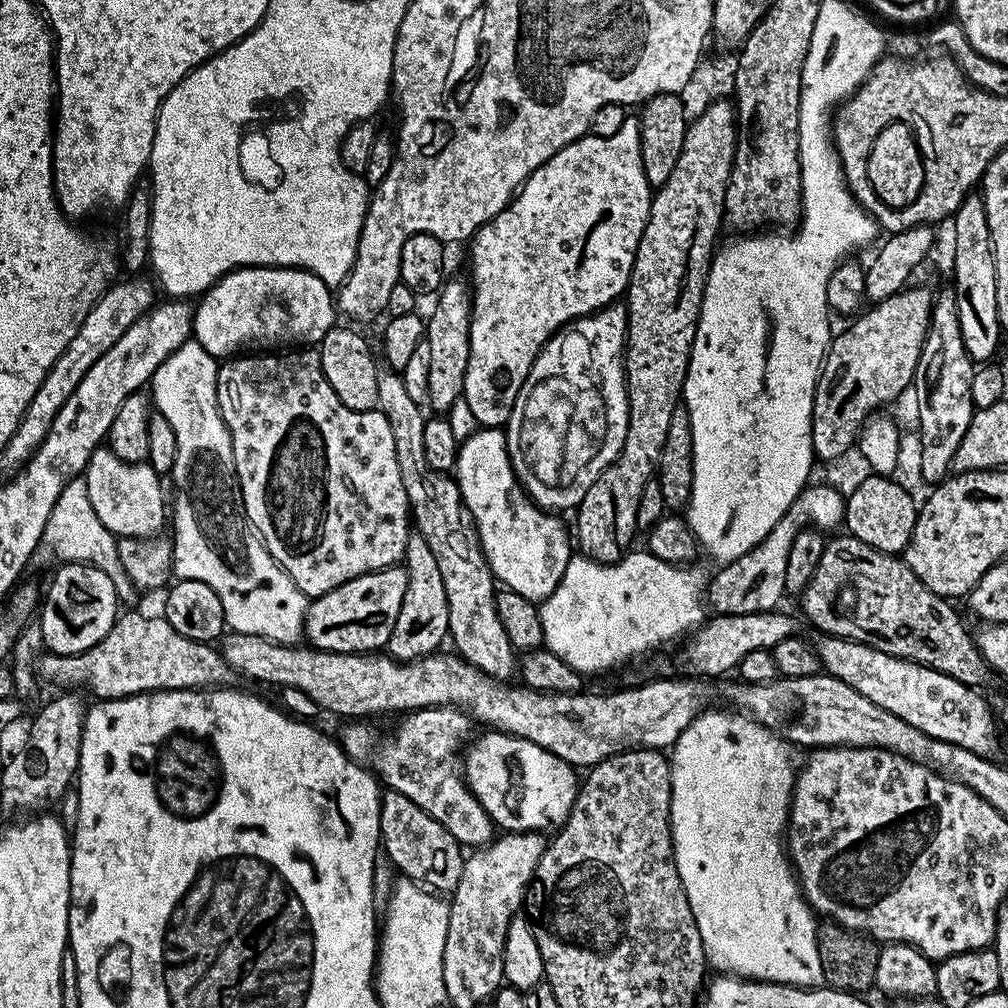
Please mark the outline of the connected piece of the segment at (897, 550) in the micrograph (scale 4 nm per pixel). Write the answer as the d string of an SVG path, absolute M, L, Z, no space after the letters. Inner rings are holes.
M873 474L847 493L844 524L847 535L866 542L866 546L879 552L900 554L910 542L917 511L917 501L902 486L898 486L898 482L884 474Z

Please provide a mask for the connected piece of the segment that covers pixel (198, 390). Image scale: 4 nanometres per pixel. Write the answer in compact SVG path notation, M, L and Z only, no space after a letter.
M190 338L181 348L174 350L174 354L170 354L166 358L166 362L162 362L162 366L158 366L158 370L152 375L150 381L151 403L154 405L155 411L160 412L165 416L166 421L170 422L170 427L174 430L174 437L177 442L177 453L174 454L174 462L170 473L170 480L172 480L173 486L176 487L176 501L174 501L173 504L171 501L170 504L170 528L172 524L173 530L171 529L171 531L174 533L172 536L172 570L176 580L197 580L198 582L206 582L206 586L210 586L210 590L214 590L214 594L218 594L218 598L222 602L225 625L227 625L231 631L261 636L267 640L272 640L275 644L296 646L301 643L302 637L304 636L304 615L308 613L310 600L309 597L305 596L302 590L296 588L295 582L284 573L283 568L277 564L276 559L268 552L264 541L256 535L255 531L253 531L249 525L248 515L244 512L244 503L240 497L240 484L236 480L232 435L224 424L224 419L220 413L220 407L218 406L218 394L216 393L217 367L217 357L211 356L198 341L194 338Z

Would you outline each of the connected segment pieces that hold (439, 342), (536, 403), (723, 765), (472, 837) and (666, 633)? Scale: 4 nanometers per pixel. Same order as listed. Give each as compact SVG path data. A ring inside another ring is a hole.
M449 279L441 287L438 295L435 297L436 309L426 316L426 339L430 346L430 370L426 382L428 383L428 403L429 409L433 408L433 413L448 414L456 401L461 399L464 391L464 375L466 366L470 362L470 322L472 321L472 293L469 285L460 280Z
M611 307L601 308L599 312L592 313L591 316L580 316L576 320L571 320L563 328L553 334L544 344L544 349L536 355L536 361L530 366L526 382L522 382L522 390L512 407L512 413L506 425L508 440L508 454L512 459L512 466L521 487L528 493L528 497L539 508L545 510L560 510L558 508L575 509L590 490L590 486L613 462L620 457L622 446L626 442L628 433L628 386L624 383L624 345L628 334L628 318L623 311L612 313Z
M705 710L692 721L691 726L684 731L675 742L670 752L670 763L672 766L672 849L674 850L674 858L678 866L678 878L682 878L682 886L686 890L686 898L690 902L690 910L694 914L694 922L698 926L698 934L702 938L702 946L704 954L709 965L712 964L720 974L731 974L741 978L750 980L766 980L770 984L791 984L793 988L819 988L824 984L824 971L822 970L822 958L818 958L818 942L816 941L816 929L818 927L817 917L811 908L808 907L807 900L804 899L803 892L800 891L800 882L796 878L795 871L792 866L791 859L786 851L786 829L788 826L788 818L790 815L790 805L792 802L792 789L796 783L798 775L797 769L792 769L792 752L787 740L782 740L774 735L766 726L762 726L750 716L741 714L736 710L727 710L728 712L712 712L713 710Z
M418 708L401 720L404 721L397 726L396 733L384 737L368 725L371 723L345 723L348 725L338 735L338 743L356 763L370 766L391 791L406 794L406 798L422 806L430 818L442 822L461 846L476 850L491 844L494 839L492 820L468 789L462 775L462 749L473 735L472 717L459 708Z
M637 550L629 551L622 559L617 560L614 564L600 564L598 561L591 560L589 556L583 554L573 555L569 564L566 566L565 573L562 574L558 587L539 605L540 617L542 618L542 630L544 631L543 647L548 648L554 654L558 654L558 658L562 658L562 662L569 664L569 666L578 673L608 672L611 668L616 668L619 664L624 664L627 660L632 660L635 656L642 655L643 652L652 652L655 648L660 648L663 644L670 643L671 640L677 639L676 641L679 641L685 634L691 633L705 623L705 605L702 603L702 597L706 592L706 575L704 576L703 570L700 568L692 568L696 566L671 564L662 558L654 558L646 550L636 551Z

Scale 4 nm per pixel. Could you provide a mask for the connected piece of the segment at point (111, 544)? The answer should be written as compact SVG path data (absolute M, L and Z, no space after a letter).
M83 477L69 480L67 486L63 488L43 528L42 538L32 551L29 565L33 569L42 568L54 558L60 560L58 562L62 564L83 563L99 568L110 578L110 582L114 583L116 598L123 611L133 611L139 607L139 589L130 582L129 575L122 569L122 562L118 560L117 537L106 530L98 514L94 513L94 506L90 503L88 484Z

